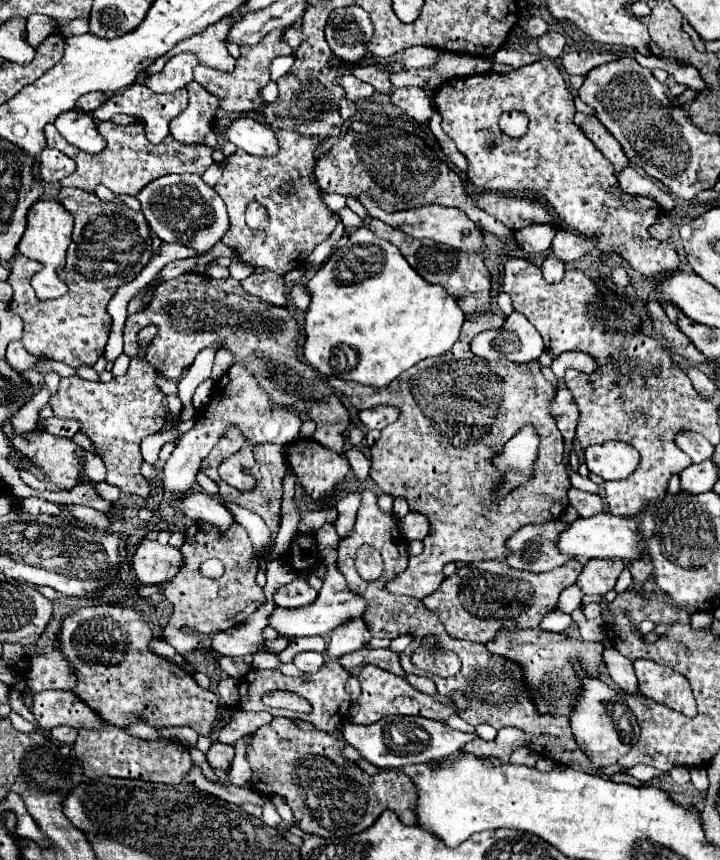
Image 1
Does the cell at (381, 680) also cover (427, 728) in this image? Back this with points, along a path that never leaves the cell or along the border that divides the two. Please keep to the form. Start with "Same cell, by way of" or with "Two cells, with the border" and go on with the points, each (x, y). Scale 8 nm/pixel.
Two cells, with the border (347, 720), (360, 725), (371, 725), (388, 715), (405, 715), (422, 716), (446, 722)

